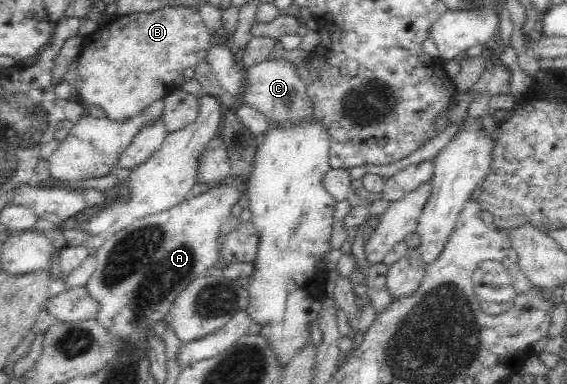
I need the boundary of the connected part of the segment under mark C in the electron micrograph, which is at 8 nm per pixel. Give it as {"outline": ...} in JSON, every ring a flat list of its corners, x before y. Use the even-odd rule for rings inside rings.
{"outline":[[266,59,247,69,245,84,242,88,244,103,264,112,268,123,297,122,307,120,314,115,313,103,307,94,308,88,299,69,286,59]]}

